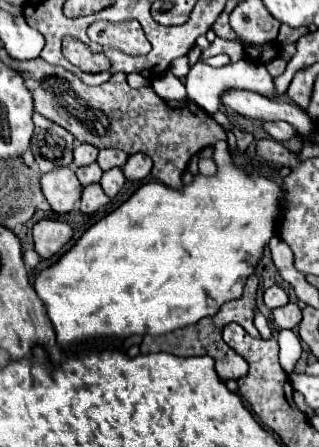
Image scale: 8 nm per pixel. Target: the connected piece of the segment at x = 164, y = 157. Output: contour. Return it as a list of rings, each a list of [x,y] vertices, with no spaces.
[[[36,57],[24,63],[16,63],[24,83],[34,99],[34,111],[46,119],[58,123],[70,131],[80,143],[90,143],[98,149],[116,147],[128,155],[146,153],[152,157],[152,177],[172,189],[182,189],[182,173],[192,155],[204,147],[212,147],[218,139],[226,139],[226,131],[194,101],[166,103],[152,91],[152,87],[132,89],[126,81],[126,73],[116,73],[110,81],[88,87],[74,73],[50,65]]]

